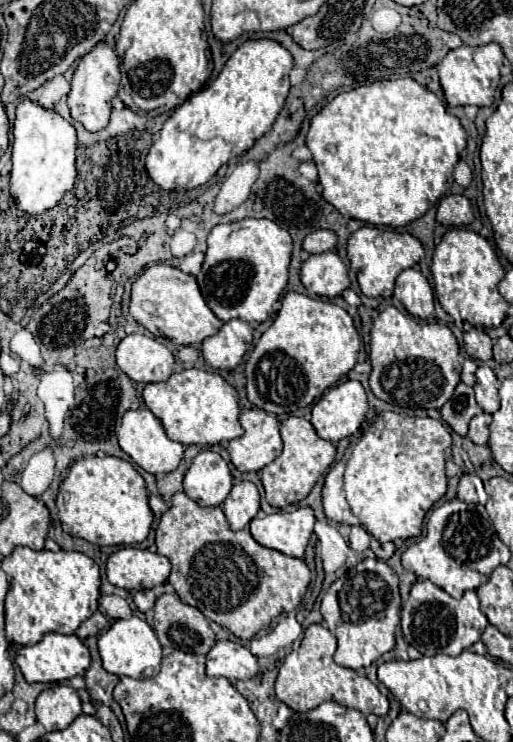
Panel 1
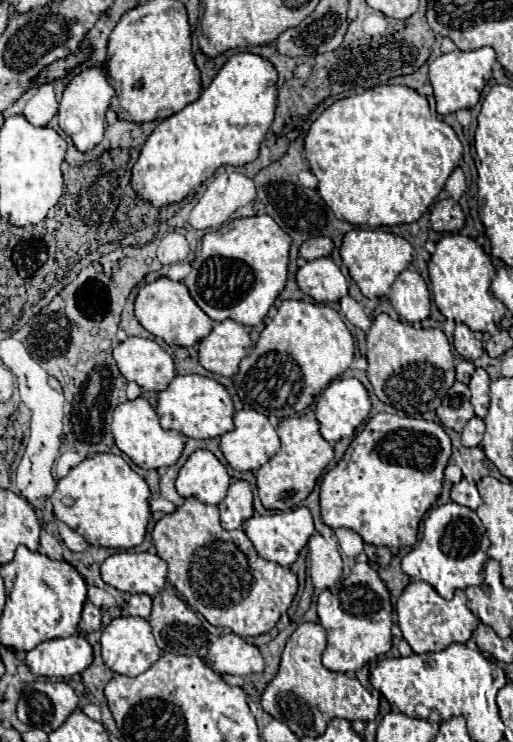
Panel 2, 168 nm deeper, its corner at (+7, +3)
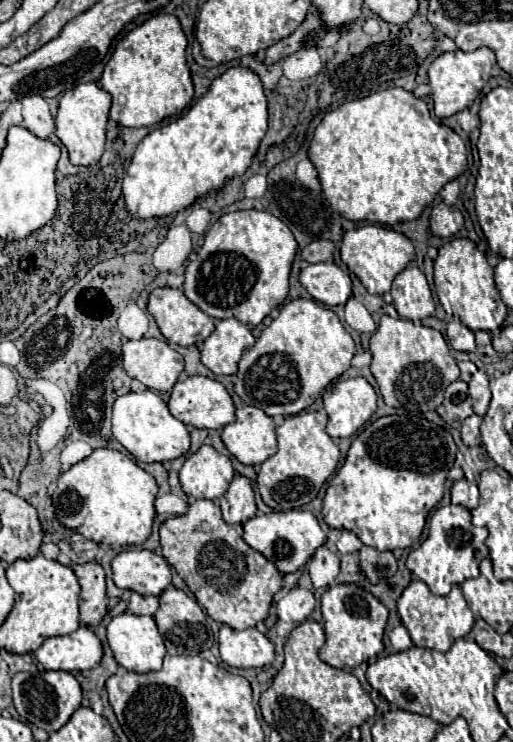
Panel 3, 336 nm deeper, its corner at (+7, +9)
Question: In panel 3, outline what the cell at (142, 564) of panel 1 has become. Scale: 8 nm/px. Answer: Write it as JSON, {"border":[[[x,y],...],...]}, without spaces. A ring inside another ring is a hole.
{"border":[[[122,550],[112,560],[112,580],[118,588],[160,596],[170,586],[172,572],[164,556],[156,552]]]}

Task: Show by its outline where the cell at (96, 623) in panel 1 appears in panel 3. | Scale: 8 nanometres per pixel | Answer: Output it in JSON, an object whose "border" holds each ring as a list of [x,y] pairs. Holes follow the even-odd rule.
{"border":[[[88,562],[82,566],[72,566],[76,572],[82,592],[79,596],[80,625],[96,628],[106,614],[106,582],[100,564]]]}

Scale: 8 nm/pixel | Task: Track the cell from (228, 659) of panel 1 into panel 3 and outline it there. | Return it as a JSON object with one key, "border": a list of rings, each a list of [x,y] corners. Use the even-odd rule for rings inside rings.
{"border":[[[222,624],[220,656],[228,666],[234,668],[262,668],[274,660],[274,646],[256,628],[234,630]]]}

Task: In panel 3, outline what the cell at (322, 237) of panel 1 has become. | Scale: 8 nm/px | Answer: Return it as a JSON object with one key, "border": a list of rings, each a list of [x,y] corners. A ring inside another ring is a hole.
{"border":[[[314,240],[310,242],[304,250],[302,250],[302,258],[310,264],[316,262],[326,262],[332,260],[332,252],[334,252],[334,242],[332,240]]]}

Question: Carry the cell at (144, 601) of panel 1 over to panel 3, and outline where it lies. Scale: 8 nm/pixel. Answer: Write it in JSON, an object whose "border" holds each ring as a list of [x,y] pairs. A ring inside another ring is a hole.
{"border":[[[132,592],[128,610],[132,614],[154,614],[158,610],[158,596],[144,596],[144,594]]]}

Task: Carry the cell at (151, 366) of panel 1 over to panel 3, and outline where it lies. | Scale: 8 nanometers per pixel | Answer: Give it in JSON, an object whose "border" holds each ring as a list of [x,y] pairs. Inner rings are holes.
{"border":[[[140,338],[122,344],[124,370],[130,378],[140,380],[146,388],[170,392],[184,370],[184,358],[164,340]]]}

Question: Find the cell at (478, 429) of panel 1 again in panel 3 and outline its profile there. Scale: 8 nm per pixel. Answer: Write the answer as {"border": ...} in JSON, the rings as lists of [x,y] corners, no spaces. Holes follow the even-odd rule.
{"border":[[[472,414],[470,418],[466,418],[462,422],[460,434],[462,434],[462,442],[466,446],[478,446],[482,442],[482,438],[480,438],[480,424],[482,424],[482,416],[478,416],[478,414]]]}

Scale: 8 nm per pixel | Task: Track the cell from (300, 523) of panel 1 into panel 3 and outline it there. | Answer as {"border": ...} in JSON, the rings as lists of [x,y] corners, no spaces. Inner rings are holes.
{"border":[[[286,510],[286,512],[270,512],[270,514],[256,514],[244,524],[244,534],[248,546],[262,552],[276,568],[284,574],[296,572],[306,564],[306,560],[314,554],[318,546],[326,542],[326,534],[320,528],[318,520],[308,510]]]}

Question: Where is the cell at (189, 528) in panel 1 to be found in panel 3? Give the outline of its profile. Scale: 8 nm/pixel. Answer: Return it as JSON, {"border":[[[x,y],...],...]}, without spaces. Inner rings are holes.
{"border":[[[206,498],[194,500],[184,516],[172,516],[160,526],[162,556],[176,568],[206,614],[230,628],[254,628],[266,620],[274,594],[284,586],[278,568],[242,540],[238,526],[222,520],[220,508]]]}

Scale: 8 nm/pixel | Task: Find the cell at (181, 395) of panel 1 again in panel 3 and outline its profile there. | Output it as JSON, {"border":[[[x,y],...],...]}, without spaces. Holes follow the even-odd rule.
{"border":[[[190,376],[186,380],[178,380],[170,392],[168,398],[168,410],[170,414],[194,428],[208,428],[208,430],[220,430],[226,424],[234,422],[234,402],[228,394],[228,390],[208,376]]]}

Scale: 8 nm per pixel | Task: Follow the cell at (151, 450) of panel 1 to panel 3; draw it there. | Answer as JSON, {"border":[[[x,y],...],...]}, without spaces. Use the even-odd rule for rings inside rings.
{"border":[[[152,390],[128,392],[114,402],[112,434],[140,462],[168,462],[184,456],[190,448],[186,426],[168,412],[164,400]]]}

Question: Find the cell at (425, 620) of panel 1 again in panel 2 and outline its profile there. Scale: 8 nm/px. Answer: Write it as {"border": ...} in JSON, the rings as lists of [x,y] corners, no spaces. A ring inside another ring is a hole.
{"border":[[[410,582],[396,602],[396,614],[402,636],[408,640],[412,650],[416,654],[440,652],[454,642],[468,642],[480,620],[470,612],[466,600],[468,598],[462,590],[456,590],[452,600],[444,600],[430,584]]]}

